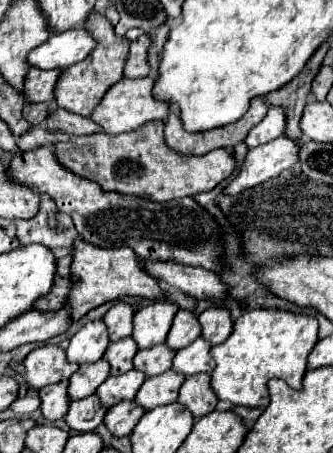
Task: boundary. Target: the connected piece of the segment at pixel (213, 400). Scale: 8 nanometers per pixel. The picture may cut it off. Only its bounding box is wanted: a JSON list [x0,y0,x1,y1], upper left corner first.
[177,374,217,418]

